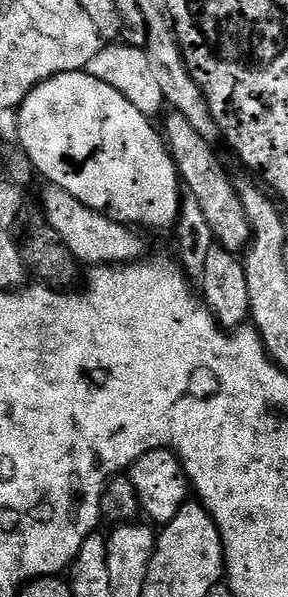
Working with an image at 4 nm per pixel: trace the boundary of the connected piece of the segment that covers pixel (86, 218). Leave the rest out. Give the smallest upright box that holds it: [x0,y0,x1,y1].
[42,185,146,267]

